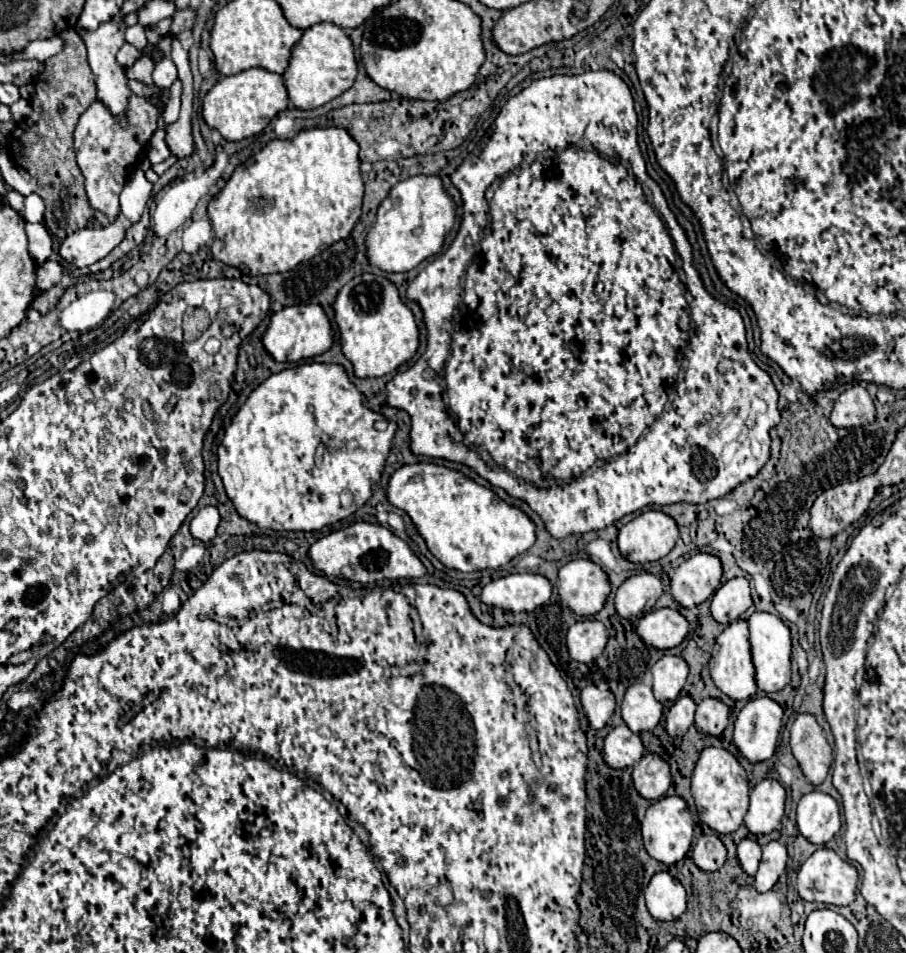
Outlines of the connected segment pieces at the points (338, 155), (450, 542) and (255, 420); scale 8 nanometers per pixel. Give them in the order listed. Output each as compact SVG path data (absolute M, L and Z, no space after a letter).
M317 127L299 131L293 139L273 139L249 161L237 165L227 185L211 199L207 207L215 231L211 253L217 261L249 275L289 271L345 239L359 221L361 199L363 181L359 171L359 145L345 129Z
M435 463L399 467L389 477L387 501L411 517L437 561L463 573L499 569L535 543L535 525L523 511L497 499L491 489L477 485L463 473Z
M305 363L305 365L297 365L291 369L285 369L281 373L271 375L269 379L265 379L257 389L251 391L251 395L247 397L247 401L243 403L243 407L237 411L237 415L233 417L231 425L225 429L225 435L219 443L217 449L217 471L219 477L225 485L227 497L231 499L231 503L235 505L237 513L241 517L245 517L247 521L255 523L261 529L273 529L273 531L317 531L325 525L337 523L345 517L349 517L351 513L355 513L369 497L373 491L373 485L379 481L383 465L385 465L385 457L389 453L391 447L391 439L395 435L397 425L393 421L389 421L385 431L377 431L374 428L376 422L385 419L382 415L373 413L371 409L367 409L363 405L363 395L357 391L357 387L349 381L345 369L341 365L327 365L327 363Z

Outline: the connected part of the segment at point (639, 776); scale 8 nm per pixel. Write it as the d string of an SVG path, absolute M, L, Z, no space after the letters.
M645 755L633 767L633 785L641 797L653 801L661 799L671 785L669 765L657 755Z

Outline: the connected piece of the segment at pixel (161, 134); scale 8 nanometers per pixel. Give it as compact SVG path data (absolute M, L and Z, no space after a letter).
M165 105L159 109L159 121L157 121L157 131L153 133L153 137L151 137L151 141L147 143L147 159L153 163L153 165L157 165L157 163L161 163L161 161L165 161L169 155L171 155L171 151L169 151L169 147L167 147L167 143L165 143L165 133L167 133L167 123L165 123L165 119L163 119L163 111L165 111Z

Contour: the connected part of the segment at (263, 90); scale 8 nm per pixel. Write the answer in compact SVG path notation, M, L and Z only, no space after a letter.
M247 69L237 75L221 77L203 99L203 119L211 129L217 129L227 141L241 141L263 131L269 121L289 107L289 97L283 77L265 69Z

